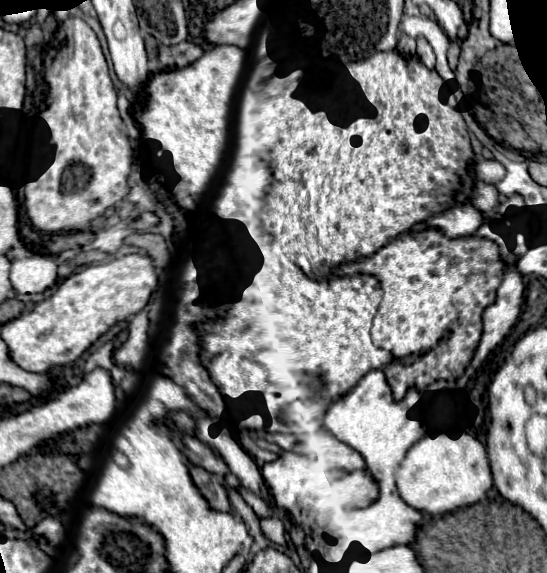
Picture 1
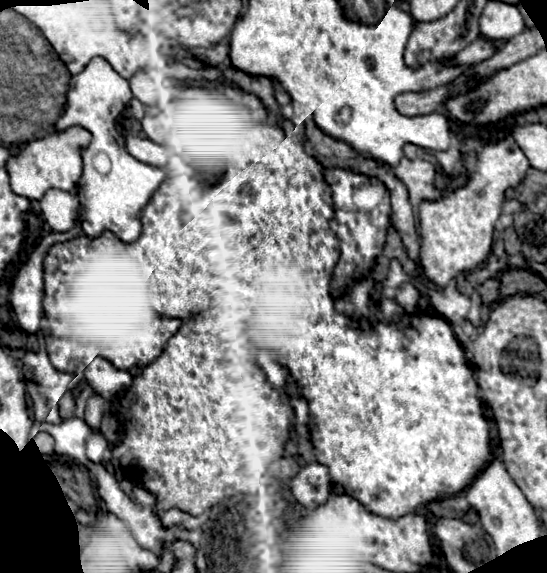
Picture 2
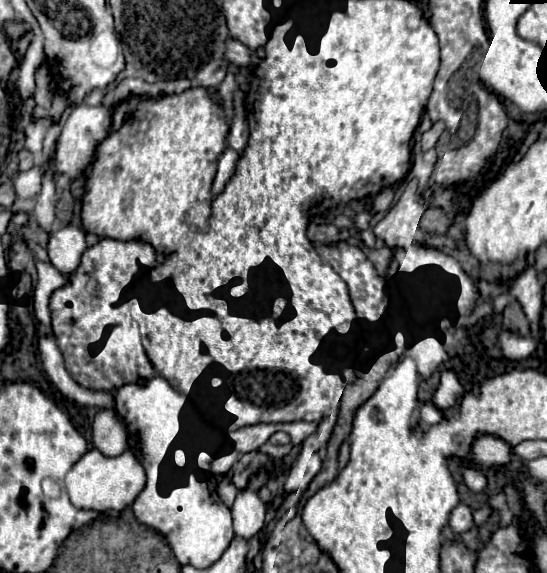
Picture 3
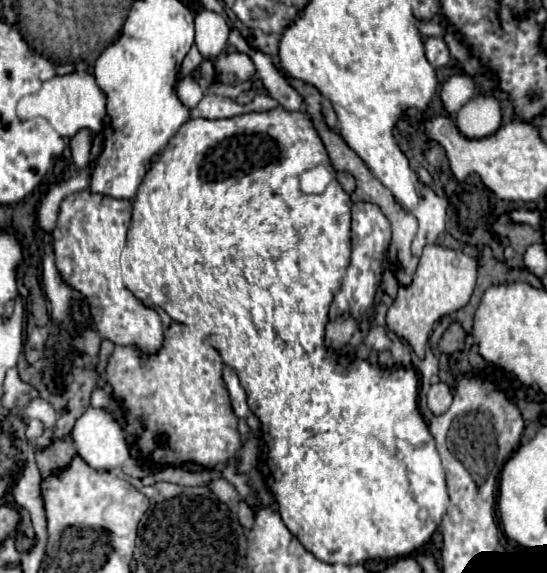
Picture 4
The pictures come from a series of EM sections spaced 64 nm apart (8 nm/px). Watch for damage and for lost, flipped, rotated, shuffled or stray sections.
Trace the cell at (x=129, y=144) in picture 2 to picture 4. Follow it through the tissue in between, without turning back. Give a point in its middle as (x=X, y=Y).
(x=189, y=91)

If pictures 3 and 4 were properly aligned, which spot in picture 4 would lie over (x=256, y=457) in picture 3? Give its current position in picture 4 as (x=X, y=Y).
(x=222, y=88)

